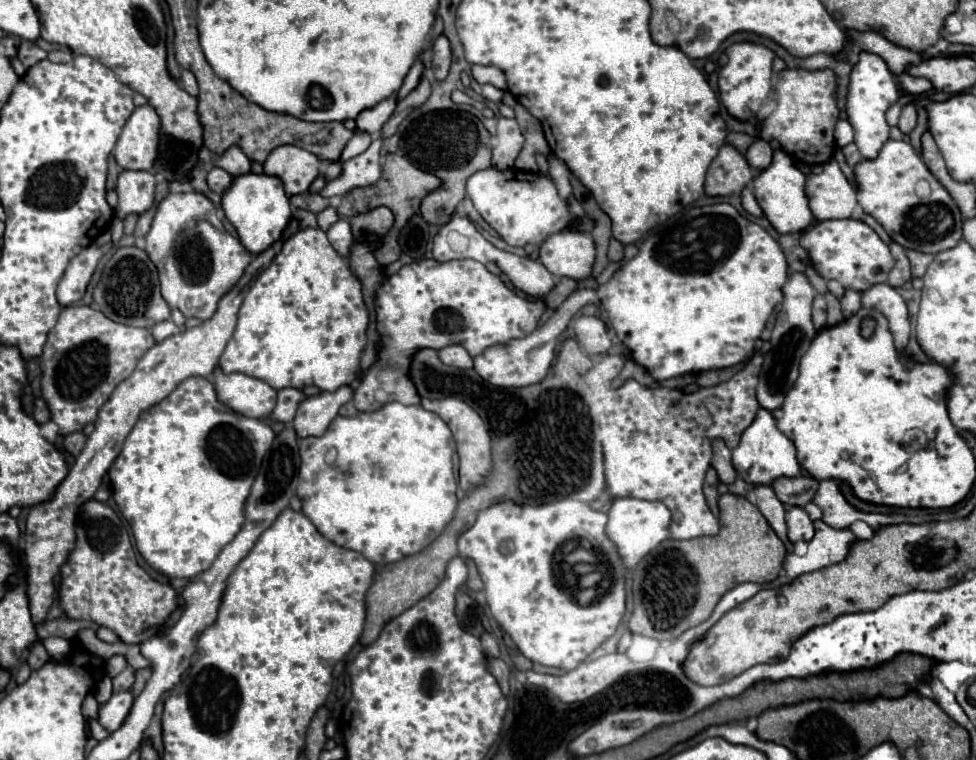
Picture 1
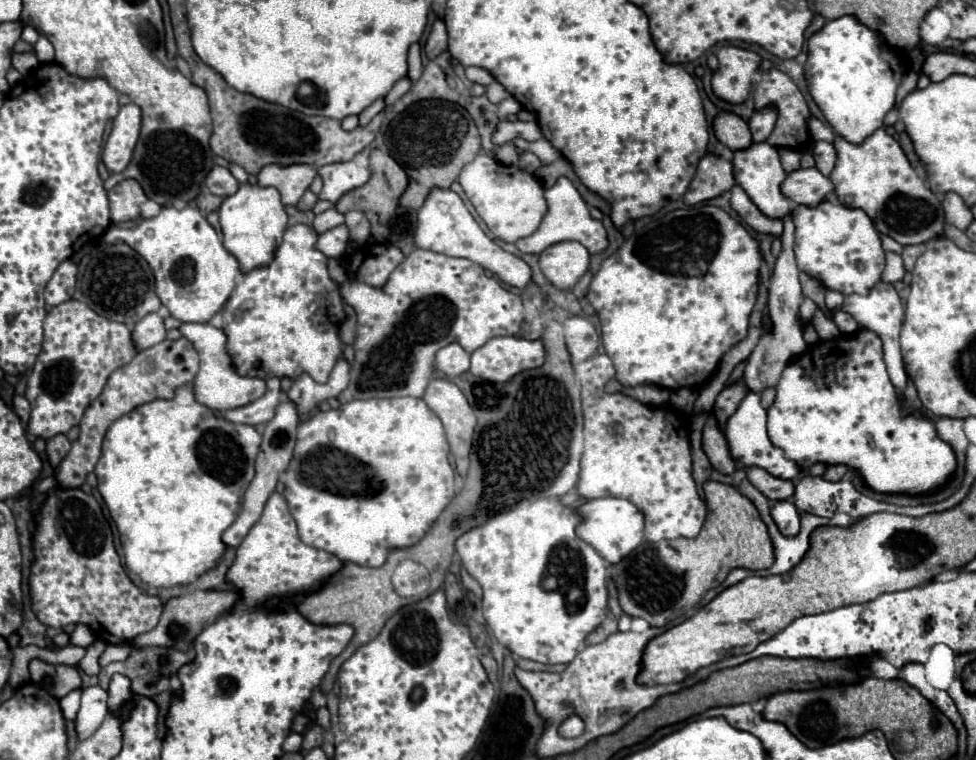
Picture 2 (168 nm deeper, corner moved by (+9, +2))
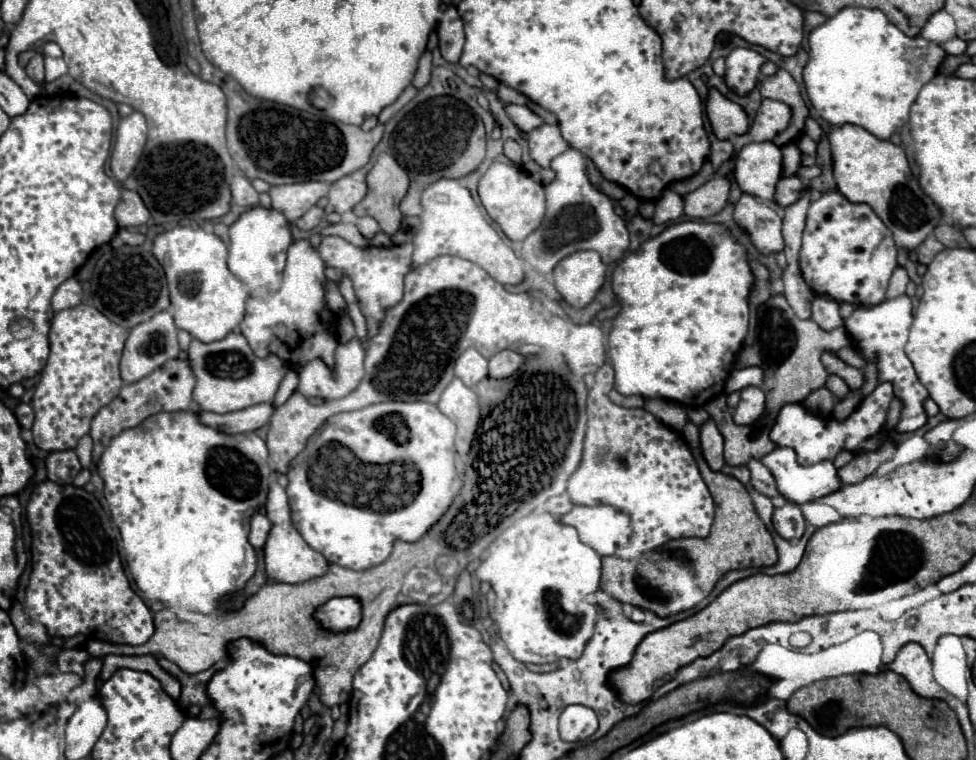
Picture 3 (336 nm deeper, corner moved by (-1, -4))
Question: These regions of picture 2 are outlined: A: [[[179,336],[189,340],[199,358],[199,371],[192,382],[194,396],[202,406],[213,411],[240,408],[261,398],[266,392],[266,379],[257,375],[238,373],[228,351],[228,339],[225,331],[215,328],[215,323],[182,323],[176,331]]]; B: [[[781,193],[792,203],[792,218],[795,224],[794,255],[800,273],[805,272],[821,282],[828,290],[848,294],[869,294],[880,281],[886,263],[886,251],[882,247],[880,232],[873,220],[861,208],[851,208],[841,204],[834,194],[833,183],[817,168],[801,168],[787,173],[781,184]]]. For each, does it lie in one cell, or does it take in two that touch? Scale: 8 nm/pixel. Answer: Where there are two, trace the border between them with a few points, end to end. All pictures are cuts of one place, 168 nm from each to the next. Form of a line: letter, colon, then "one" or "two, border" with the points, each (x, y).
A: one
B: two, border (830, 197), (822, 199), (814, 205), (792, 203)

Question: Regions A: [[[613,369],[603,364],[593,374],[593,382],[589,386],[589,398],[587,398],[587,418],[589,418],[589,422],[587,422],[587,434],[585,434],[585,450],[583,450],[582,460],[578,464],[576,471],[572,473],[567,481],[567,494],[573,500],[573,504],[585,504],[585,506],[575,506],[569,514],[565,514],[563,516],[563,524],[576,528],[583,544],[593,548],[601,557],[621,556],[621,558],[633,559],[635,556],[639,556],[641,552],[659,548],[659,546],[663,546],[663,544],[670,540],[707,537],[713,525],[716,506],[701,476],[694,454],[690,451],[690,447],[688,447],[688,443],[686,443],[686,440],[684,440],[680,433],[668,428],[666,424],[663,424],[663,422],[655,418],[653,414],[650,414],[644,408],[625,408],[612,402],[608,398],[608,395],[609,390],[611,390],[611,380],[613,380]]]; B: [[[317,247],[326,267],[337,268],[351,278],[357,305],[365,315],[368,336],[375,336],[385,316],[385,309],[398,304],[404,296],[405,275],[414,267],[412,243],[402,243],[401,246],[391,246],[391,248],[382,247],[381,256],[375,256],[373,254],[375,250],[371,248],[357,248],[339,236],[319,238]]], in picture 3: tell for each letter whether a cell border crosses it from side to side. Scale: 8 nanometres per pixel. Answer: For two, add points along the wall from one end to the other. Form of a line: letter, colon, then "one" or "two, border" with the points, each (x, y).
A: two, border (585, 506), (607, 503), (628, 515), (630, 537), (618, 555)
B: one

